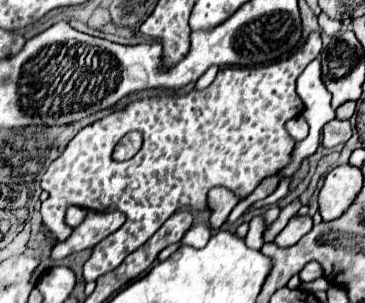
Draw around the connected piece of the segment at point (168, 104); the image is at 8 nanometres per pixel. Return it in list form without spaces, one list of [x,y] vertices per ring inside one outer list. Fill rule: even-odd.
[[[312,32],[306,38],[306,44],[292,54],[288,60],[254,66],[252,68],[220,68],[214,82],[204,90],[190,90],[186,96],[162,96],[162,98],[142,98],[128,104],[124,110],[114,112],[86,128],[82,128],[66,146],[66,150],[48,166],[42,176],[42,190],[50,192],[50,198],[42,202],[42,222],[50,233],[62,242],[73,229],[64,224],[66,210],[70,206],[80,208],[98,208],[96,212],[122,212],[126,216],[124,226],[120,226],[114,234],[104,238],[92,248],[92,256],[84,264],[86,282],[94,282],[98,276],[118,268],[122,260],[142,246],[178,208],[192,206],[194,210],[208,208],[208,190],[214,186],[224,186],[240,200],[246,198],[264,176],[270,176],[290,164],[294,140],[286,134],[286,120],[294,118],[302,112],[302,100],[296,94],[296,80],[304,72],[304,68],[320,54],[322,36],[320,32]],[[128,132],[142,132],[142,148],[138,154],[126,162],[116,162],[112,158],[114,146]]]

